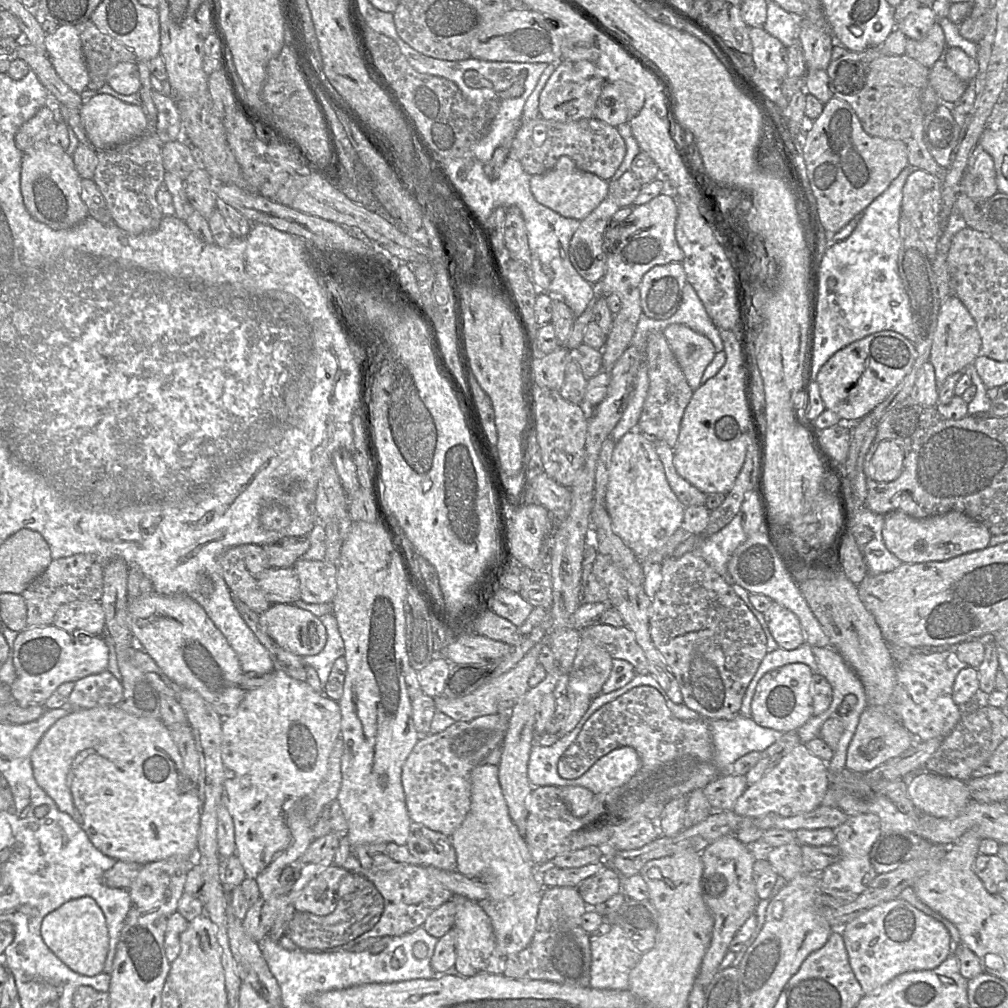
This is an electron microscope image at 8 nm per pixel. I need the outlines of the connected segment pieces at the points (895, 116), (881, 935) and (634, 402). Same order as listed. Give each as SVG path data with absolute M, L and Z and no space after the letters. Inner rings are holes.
M834 45L826 71L832 97L851 105L866 133L874 137L902 142L907 149L909 165L931 173L939 178L943 185L946 169L936 162L923 140L924 113L921 98L928 85L929 68L905 54L884 55L878 47L871 47L863 52L852 52L841 45Z
M903 899L879 904L841 929L849 963L864 995L877 992L900 974L937 968L953 953L947 928Z
M641 365L635 388L628 399L623 414L612 430L610 438L617 443L627 432L637 429L642 408L648 393L649 378L646 365Z

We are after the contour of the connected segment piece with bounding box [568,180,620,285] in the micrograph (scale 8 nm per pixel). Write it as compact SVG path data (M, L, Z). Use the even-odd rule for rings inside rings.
M609 180L605 199L583 220L569 244L569 258L576 271L589 283L596 284L606 272L607 255L603 234L612 216L620 208L614 197L615 181Z

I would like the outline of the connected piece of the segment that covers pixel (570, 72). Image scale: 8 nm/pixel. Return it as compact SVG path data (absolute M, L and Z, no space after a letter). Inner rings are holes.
M560 60L553 63L558 63L558 66L540 94L540 116L559 122L592 118L597 100L607 82L598 67L586 60L577 62Z

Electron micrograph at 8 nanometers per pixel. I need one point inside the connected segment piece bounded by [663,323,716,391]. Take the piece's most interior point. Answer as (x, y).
(694, 352)

